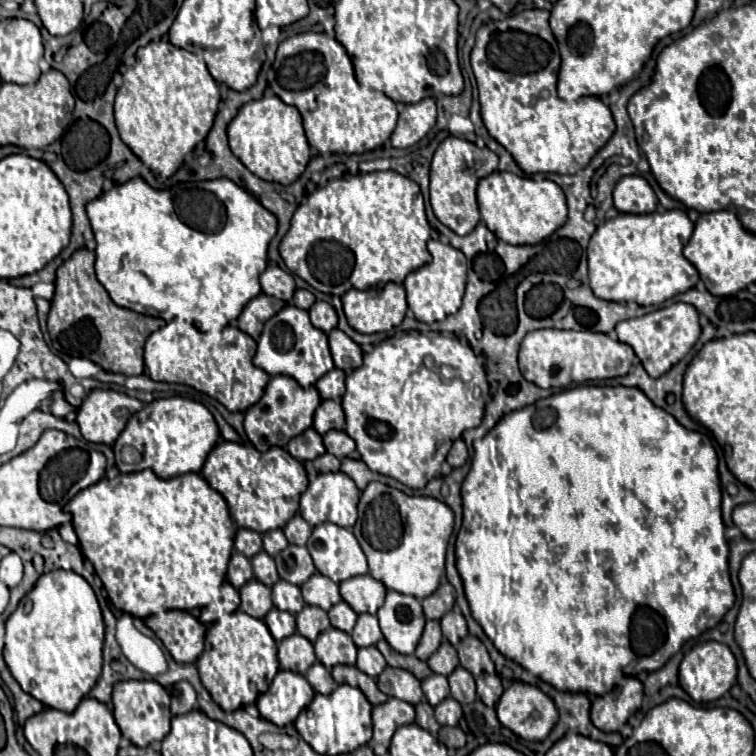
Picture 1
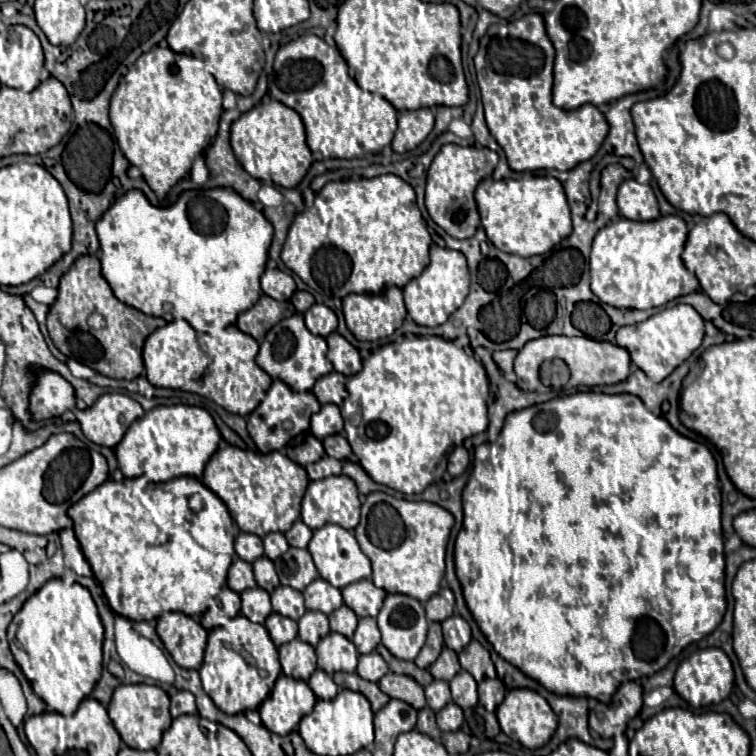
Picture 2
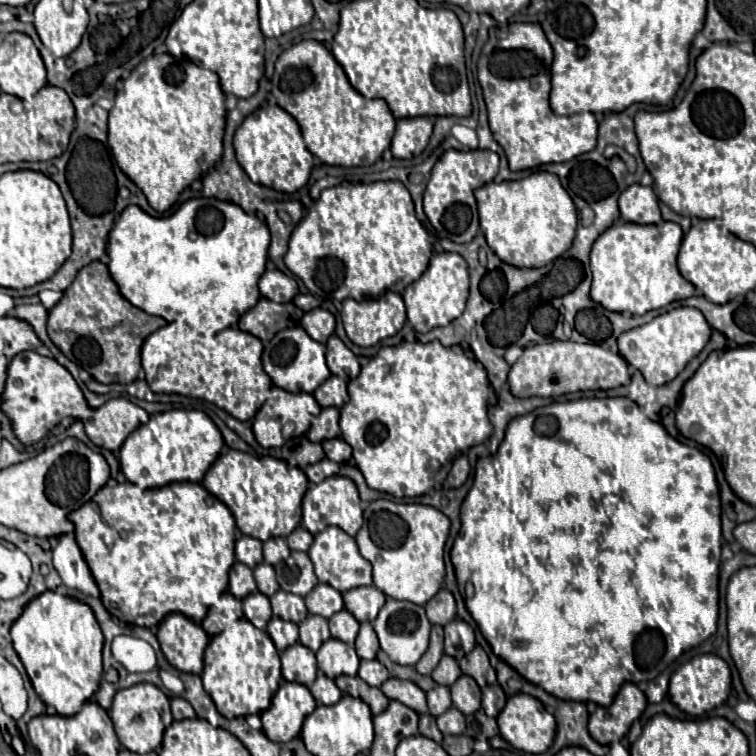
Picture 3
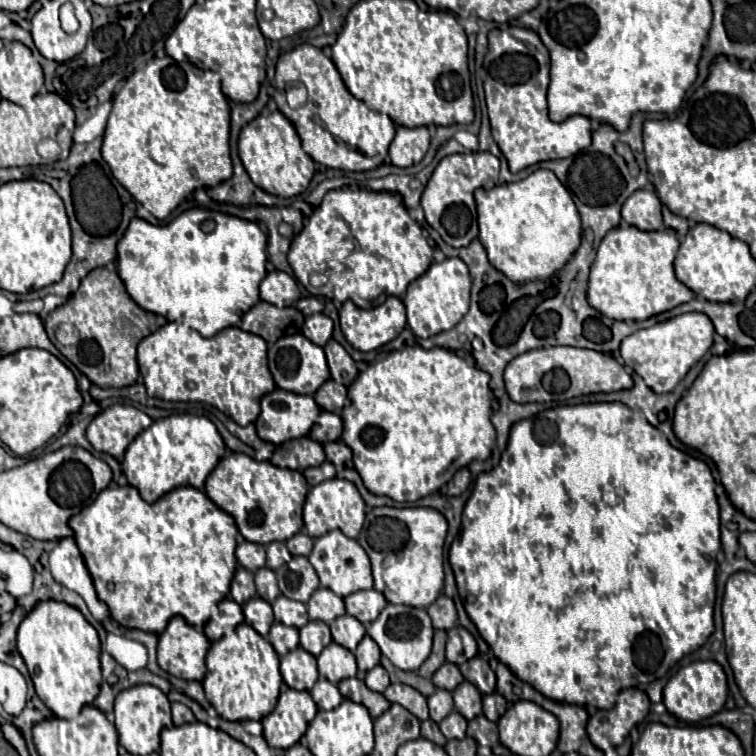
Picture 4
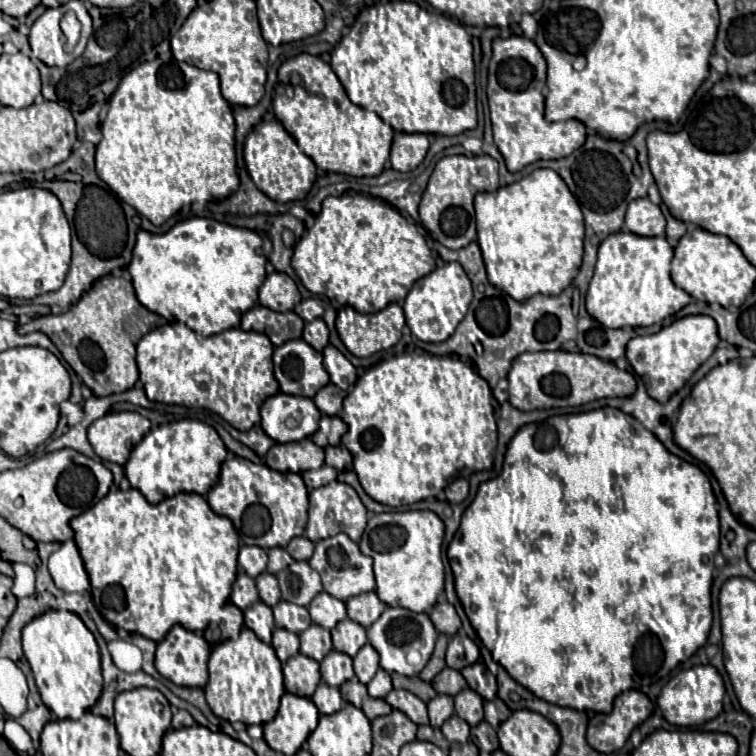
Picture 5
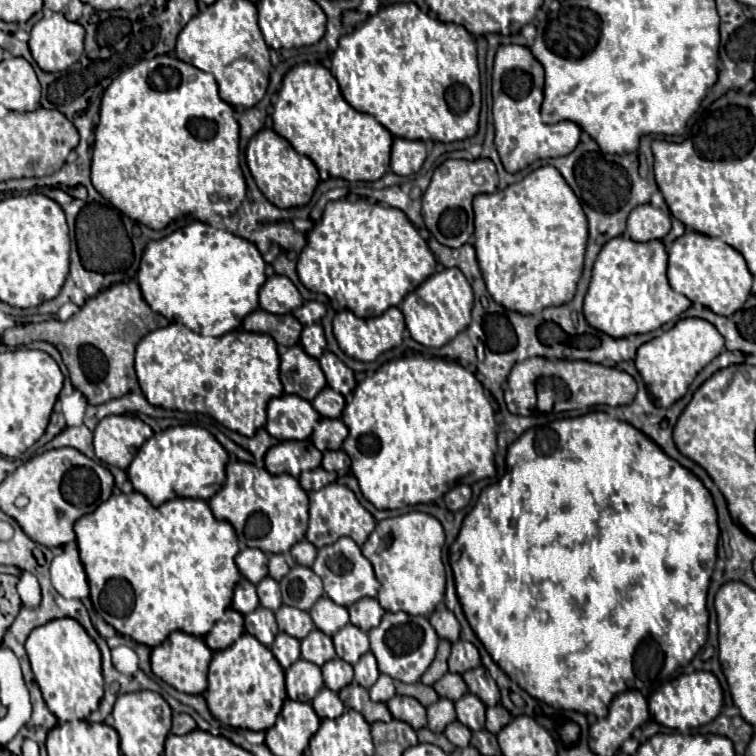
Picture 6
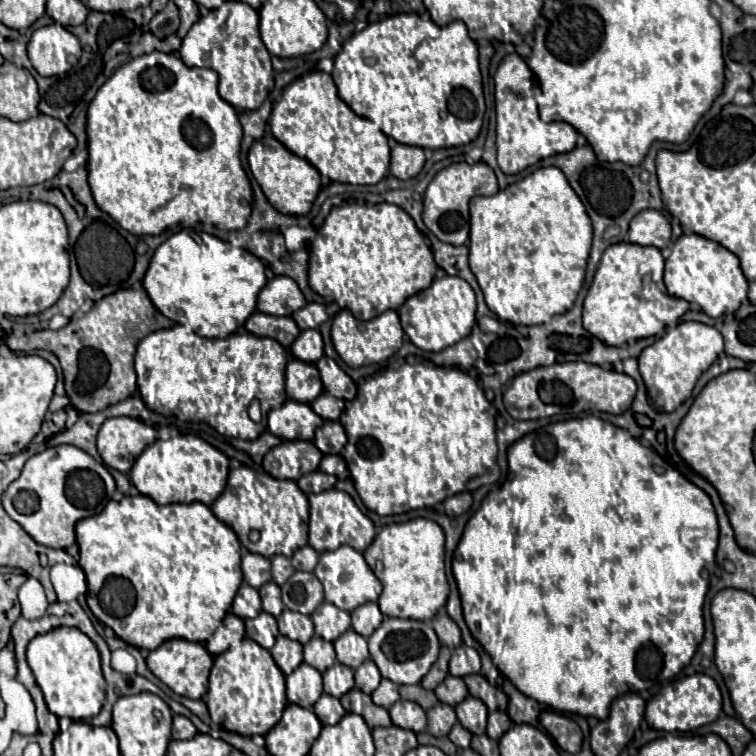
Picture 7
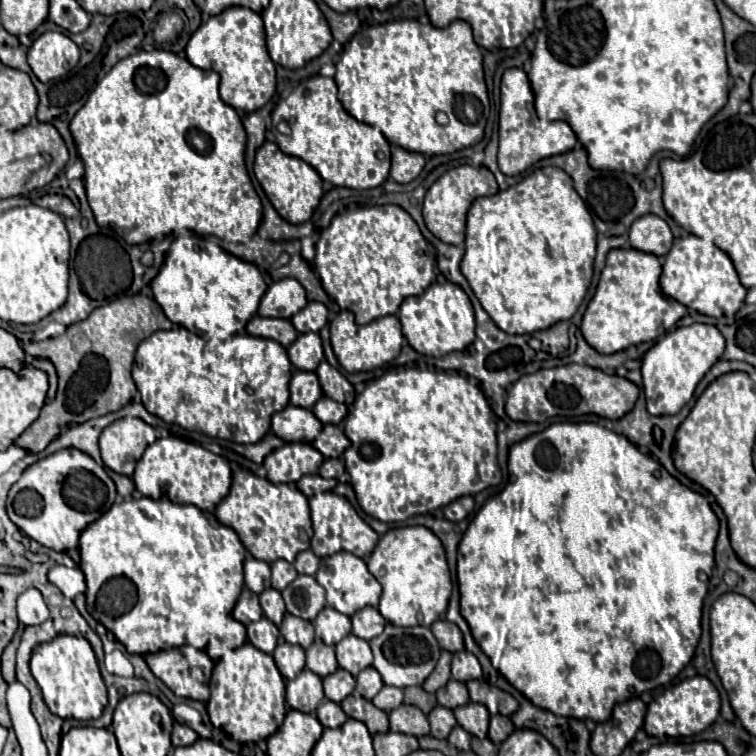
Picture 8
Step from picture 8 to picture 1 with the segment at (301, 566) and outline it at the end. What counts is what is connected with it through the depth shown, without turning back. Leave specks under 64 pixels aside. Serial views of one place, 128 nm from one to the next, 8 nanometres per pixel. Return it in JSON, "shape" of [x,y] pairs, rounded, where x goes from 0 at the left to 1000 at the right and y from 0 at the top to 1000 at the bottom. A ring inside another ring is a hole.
{"shape":[[[392,680],[392,683],[376,696],[376,706],[378,706],[381,717],[384,717],[384,720],[394,720],[394,722],[402,722],[402,720],[405,720],[410,704],[413,704],[410,693],[407,693],[397,680]]]}

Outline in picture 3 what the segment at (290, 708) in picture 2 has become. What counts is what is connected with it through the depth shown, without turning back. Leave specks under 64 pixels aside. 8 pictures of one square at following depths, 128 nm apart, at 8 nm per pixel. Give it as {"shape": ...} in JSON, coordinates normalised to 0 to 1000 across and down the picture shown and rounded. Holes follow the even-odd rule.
{"shape":[[[373,899],[357,934],[347,942],[347,966],[362,981],[381,981],[397,971],[399,955],[418,937],[407,907]]]}

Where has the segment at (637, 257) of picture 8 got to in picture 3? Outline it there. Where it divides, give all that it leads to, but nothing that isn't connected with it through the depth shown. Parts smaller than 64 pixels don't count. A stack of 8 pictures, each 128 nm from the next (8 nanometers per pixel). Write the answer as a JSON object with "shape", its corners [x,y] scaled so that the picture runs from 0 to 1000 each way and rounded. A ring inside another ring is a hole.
{"shape":[[[817,291],[799,304],[783,325],[779,345],[783,397],[812,413],[854,415],[860,410],[884,405],[892,397],[913,394],[918,389],[918,376],[910,373],[894,352],[899,323],[902,302],[894,294],[849,299]]]}

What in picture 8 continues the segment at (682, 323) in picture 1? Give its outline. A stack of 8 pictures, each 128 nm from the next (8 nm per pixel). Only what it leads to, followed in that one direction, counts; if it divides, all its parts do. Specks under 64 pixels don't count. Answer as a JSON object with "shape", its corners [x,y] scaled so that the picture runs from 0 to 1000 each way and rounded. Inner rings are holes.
{"shape":[[[942,429],[899,431],[876,444],[849,474],[849,500],[857,545],[865,550],[897,548],[899,540],[913,532],[921,508],[944,484],[944,479],[955,471],[955,466],[958,466],[958,444]]]}

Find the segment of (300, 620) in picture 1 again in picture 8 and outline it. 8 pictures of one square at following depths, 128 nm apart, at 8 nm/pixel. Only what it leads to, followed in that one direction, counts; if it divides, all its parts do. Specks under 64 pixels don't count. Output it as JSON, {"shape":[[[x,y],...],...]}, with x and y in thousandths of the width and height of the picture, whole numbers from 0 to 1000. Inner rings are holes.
{"shape":[[[415,847],[413,854],[405,860],[405,884],[410,884],[423,897],[439,892],[447,884],[442,854],[429,852],[426,847]]]}

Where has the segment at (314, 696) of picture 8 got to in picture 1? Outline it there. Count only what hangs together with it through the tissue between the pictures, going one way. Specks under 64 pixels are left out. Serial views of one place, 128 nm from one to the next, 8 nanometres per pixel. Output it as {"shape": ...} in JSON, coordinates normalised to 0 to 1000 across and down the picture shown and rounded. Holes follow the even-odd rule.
{"shape":[[[389,836],[368,852],[368,874],[372,885],[405,892],[405,886],[418,876],[413,849]]]}

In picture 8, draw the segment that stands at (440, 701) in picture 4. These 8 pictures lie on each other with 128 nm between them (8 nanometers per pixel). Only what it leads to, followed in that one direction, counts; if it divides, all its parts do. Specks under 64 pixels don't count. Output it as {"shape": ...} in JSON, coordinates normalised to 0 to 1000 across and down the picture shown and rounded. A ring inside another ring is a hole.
{"shape":[[[577,934],[566,944],[566,952],[569,952],[569,971],[574,976],[590,976],[595,971],[595,966],[603,960],[603,950],[601,950],[598,939],[587,937],[587,934]]]}

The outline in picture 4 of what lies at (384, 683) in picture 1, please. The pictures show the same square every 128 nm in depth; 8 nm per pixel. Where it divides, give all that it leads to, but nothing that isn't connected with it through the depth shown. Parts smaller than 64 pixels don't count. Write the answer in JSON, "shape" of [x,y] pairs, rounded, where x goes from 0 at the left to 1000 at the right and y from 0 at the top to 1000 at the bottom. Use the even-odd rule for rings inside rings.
{"shape":[[[516,905],[508,913],[511,926],[532,931],[537,939],[542,939],[553,952],[563,952],[566,950],[566,934],[563,934],[563,923],[550,915],[550,910],[537,907],[537,905]]]}

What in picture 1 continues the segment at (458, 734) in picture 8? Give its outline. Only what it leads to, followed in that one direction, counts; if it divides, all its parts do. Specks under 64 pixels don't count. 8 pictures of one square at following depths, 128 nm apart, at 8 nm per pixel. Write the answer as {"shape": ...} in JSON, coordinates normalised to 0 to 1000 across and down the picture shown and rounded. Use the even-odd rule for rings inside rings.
{"shape":[[[598,921],[587,923],[574,937],[574,942],[577,942],[577,952],[582,958],[593,958],[593,960],[603,960],[606,952],[608,952],[608,947],[611,947],[611,937],[608,937],[608,931],[603,926],[598,926]]]}

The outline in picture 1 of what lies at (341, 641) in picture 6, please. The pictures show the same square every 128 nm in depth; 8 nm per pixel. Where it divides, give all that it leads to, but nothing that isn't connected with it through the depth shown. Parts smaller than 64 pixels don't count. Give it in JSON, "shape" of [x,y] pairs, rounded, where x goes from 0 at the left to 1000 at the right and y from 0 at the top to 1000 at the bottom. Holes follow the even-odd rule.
{"shape":[[[450,796],[450,799],[442,799],[437,807],[434,807],[434,817],[439,823],[442,831],[447,833],[455,833],[455,836],[466,836],[468,825],[471,825],[471,817],[474,812],[458,799],[458,796]]]}

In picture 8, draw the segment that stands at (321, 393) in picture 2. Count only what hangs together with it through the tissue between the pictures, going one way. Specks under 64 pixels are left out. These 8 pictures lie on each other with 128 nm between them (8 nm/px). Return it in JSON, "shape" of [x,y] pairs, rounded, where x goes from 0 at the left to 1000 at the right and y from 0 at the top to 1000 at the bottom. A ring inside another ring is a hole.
{"shape":[[[426,524],[426,526],[415,534],[413,545],[415,545],[418,553],[421,553],[423,558],[429,558],[429,561],[450,561],[452,553],[458,550],[460,540],[458,540],[458,534],[450,534],[450,532],[442,532],[442,529],[434,526],[434,524]]]}

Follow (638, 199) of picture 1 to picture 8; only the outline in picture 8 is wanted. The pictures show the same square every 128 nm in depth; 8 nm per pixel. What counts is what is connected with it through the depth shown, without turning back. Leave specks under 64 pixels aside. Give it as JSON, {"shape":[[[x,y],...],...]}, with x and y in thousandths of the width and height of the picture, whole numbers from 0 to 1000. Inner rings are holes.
{"shape":[[[847,286],[847,291],[839,291],[833,302],[833,323],[841,331],[878,339],[889,325],[889,307],[873,286]]]}

